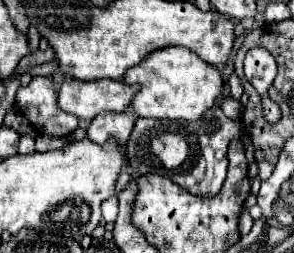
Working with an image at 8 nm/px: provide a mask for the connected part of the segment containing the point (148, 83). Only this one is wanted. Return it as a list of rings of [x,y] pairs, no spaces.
[[[166,47],[154,51],[154,55],[150,55],[144,63],[128,69],[122,81],[142,85],[132,101],[132,109],[138,117],[150,119],[196,121],[202,113],[214,107],[224,93],[224,79],[220,71],[184,47]]]

